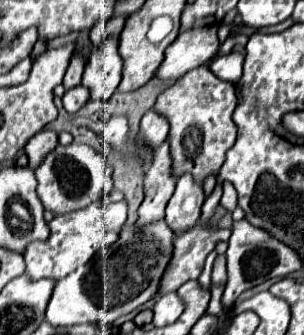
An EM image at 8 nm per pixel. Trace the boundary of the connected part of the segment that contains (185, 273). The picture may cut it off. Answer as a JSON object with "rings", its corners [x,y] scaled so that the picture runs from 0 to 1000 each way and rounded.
{"rings":[[[651,666],[638,690],[612,690],[612,701],[579,707],[566,773],[526,833],[520,887],[579,869],[599,845],[625,833],[651,833],[678,761],[704,743],[717,719],[750,719],[750,707],[757,707],[757,684],[678,678],[664,666]]]}

